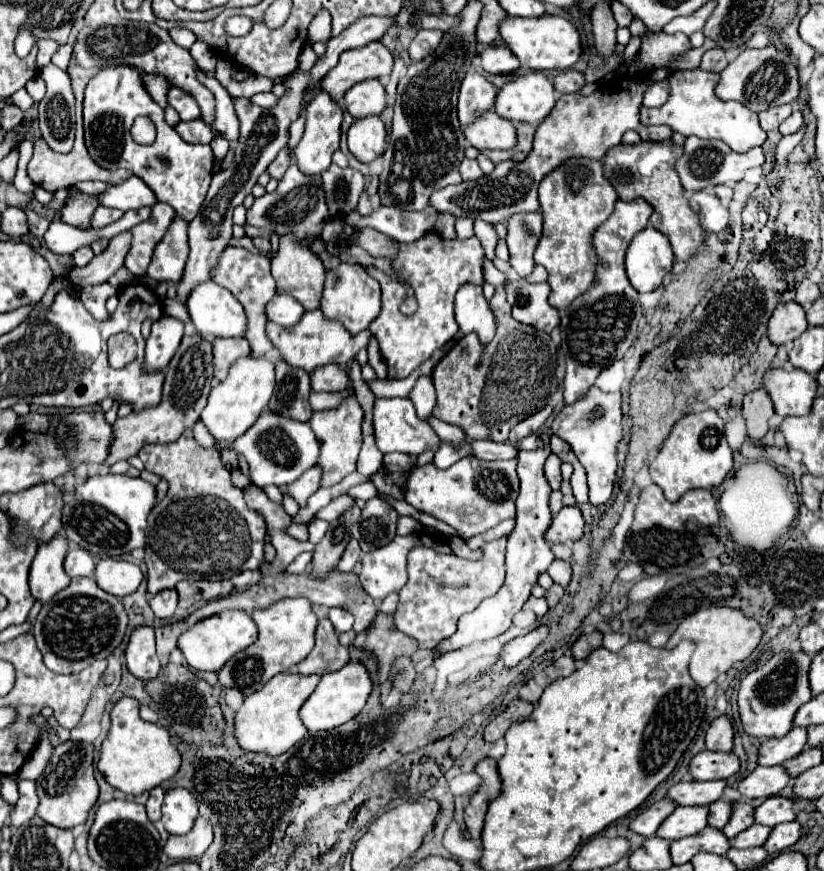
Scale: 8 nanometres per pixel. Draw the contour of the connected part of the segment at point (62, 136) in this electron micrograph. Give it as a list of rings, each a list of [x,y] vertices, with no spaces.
[[[52,63],[40,69],[40,77],[46,81],[46,95],[38,105],[38,113],[40,113],[38,121],[40,121],[42,137],[50,145],[52,151],[70,153],[74,145],[74,93],[72,93],[70,77],[66,71],[58,69]]]

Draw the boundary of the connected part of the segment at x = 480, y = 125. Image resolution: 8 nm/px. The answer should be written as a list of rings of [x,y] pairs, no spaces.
[[[490,109],[474,119],[474,123],[462,127],[464,137],[472,147],[484,149],[510,149],[516,143],[514,123],[508,119],[500,119],[500,115]]]

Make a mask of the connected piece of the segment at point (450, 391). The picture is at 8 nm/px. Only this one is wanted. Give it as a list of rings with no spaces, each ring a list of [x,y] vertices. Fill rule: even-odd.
[[[504,287],[496,289],[490,299],[490,309],[498,319],[498,331],[492,343],[484,349],[476,335],[466,335],[434,367],[432,381],[438,401],[432,415],[464,429],[464,433],[472,439],[504,443],[516,423],[544,409],[552,389],[556,393],[556,345],[550,335],[534,331],[510,315],[510,303],[506,301]],[[478,361],[482,361],[480,367],[476,367]]]

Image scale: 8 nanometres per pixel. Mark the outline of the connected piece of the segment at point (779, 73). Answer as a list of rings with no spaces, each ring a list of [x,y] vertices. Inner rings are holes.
[[[774,47],[764,49],[748,49],[740,53],[728,67],[720,73],[720,81],[716,85],[716,95],[722,101],[740,101],[746,109],[760,113],[766,107],[776,107],[784,103],[794,103],[800,93],[798,69],[790,63],[788,55],[774,51]]]

